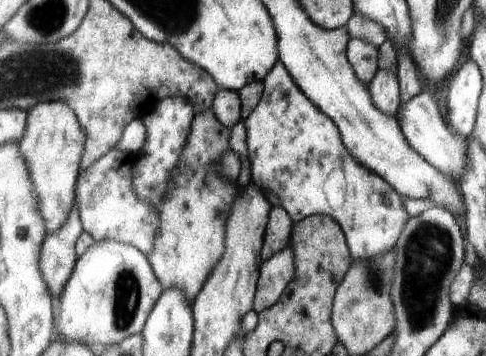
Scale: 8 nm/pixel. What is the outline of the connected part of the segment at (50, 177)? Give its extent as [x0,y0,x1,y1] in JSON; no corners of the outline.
[18,100,87,235]

